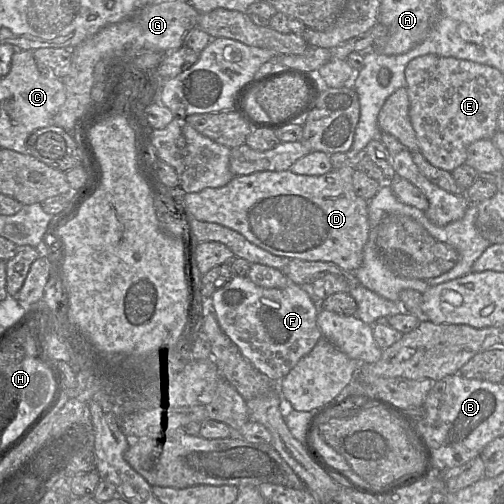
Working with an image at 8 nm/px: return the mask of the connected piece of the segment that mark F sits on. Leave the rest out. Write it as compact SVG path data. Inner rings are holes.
M236 275L228 285L213 293L212 305L221 330L238 346L242 355L274 383L279 383L322 338L317 325L319 305L295 283L289 283L284 288L264 288L254 284L247 276Z

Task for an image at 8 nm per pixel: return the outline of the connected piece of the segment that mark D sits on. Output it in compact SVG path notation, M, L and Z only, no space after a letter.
M350 155L350 163L319 176L300 175L290 170L234 176L223 187L186 193L184 205L181 206L188 217L235 230L271 254L306 261L332 262L343 270L354 272L363 262L364 246L370 232L368 201L356 195L352 184L355 170Z

